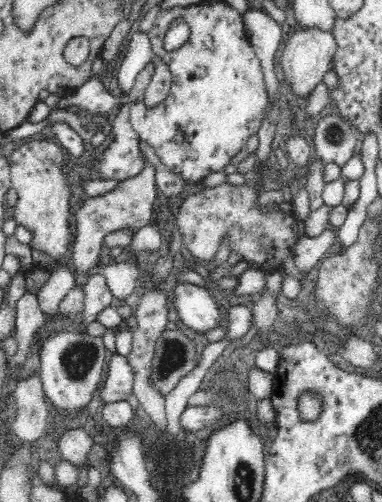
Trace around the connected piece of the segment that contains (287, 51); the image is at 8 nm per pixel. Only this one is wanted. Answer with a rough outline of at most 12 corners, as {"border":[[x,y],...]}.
{"border":[[298,30],[277,59],[288,86],[310,99],[332,66],[332,33]]}

